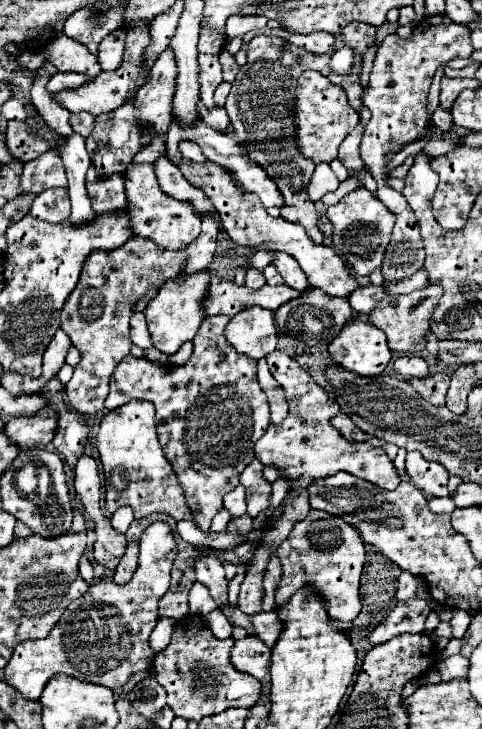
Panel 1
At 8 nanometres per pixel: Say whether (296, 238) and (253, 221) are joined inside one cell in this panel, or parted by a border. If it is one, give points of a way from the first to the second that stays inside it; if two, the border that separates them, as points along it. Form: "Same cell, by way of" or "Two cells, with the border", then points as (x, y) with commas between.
Same cell, by way of (275, 230)

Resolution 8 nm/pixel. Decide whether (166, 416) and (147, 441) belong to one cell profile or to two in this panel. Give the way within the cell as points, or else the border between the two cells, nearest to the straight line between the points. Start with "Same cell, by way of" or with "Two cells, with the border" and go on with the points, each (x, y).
Two cells, with the border (110, 411), (130, 402), (132, 399), (146, 400), (154, 404), (158, 439), (181, 485)

